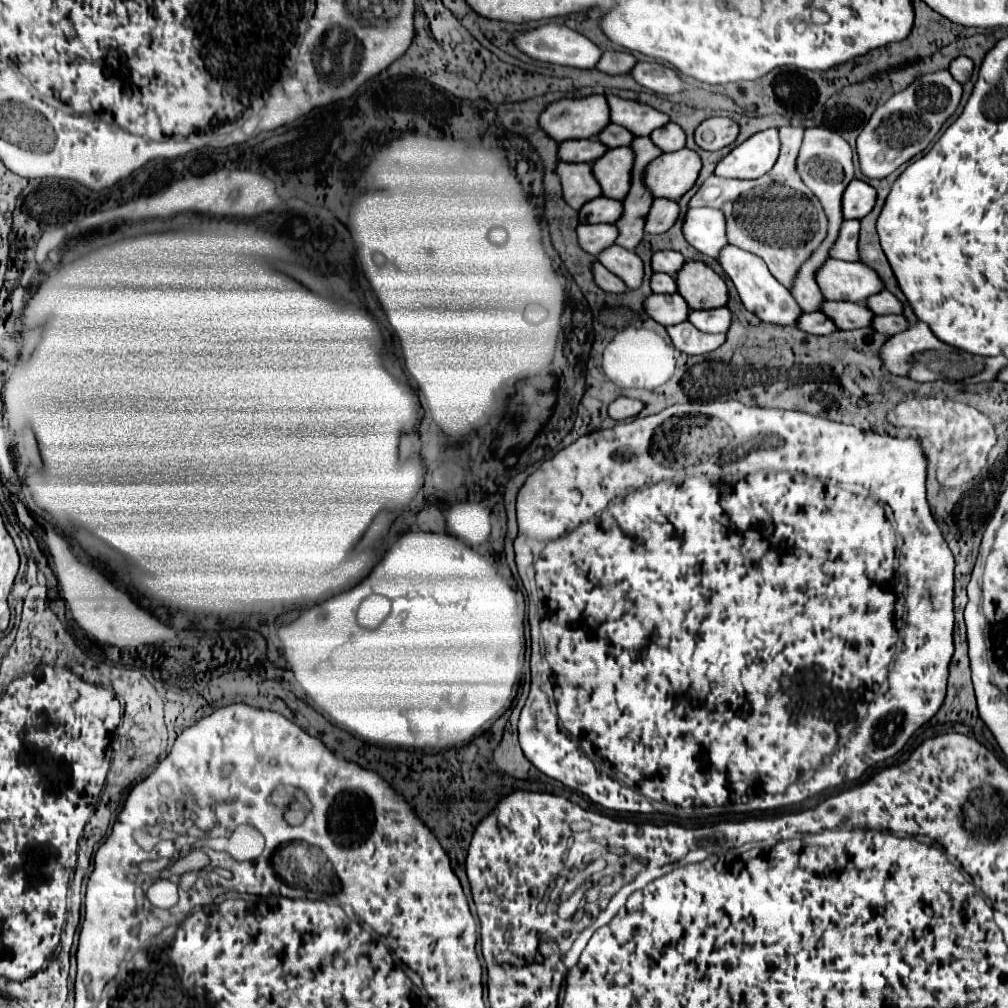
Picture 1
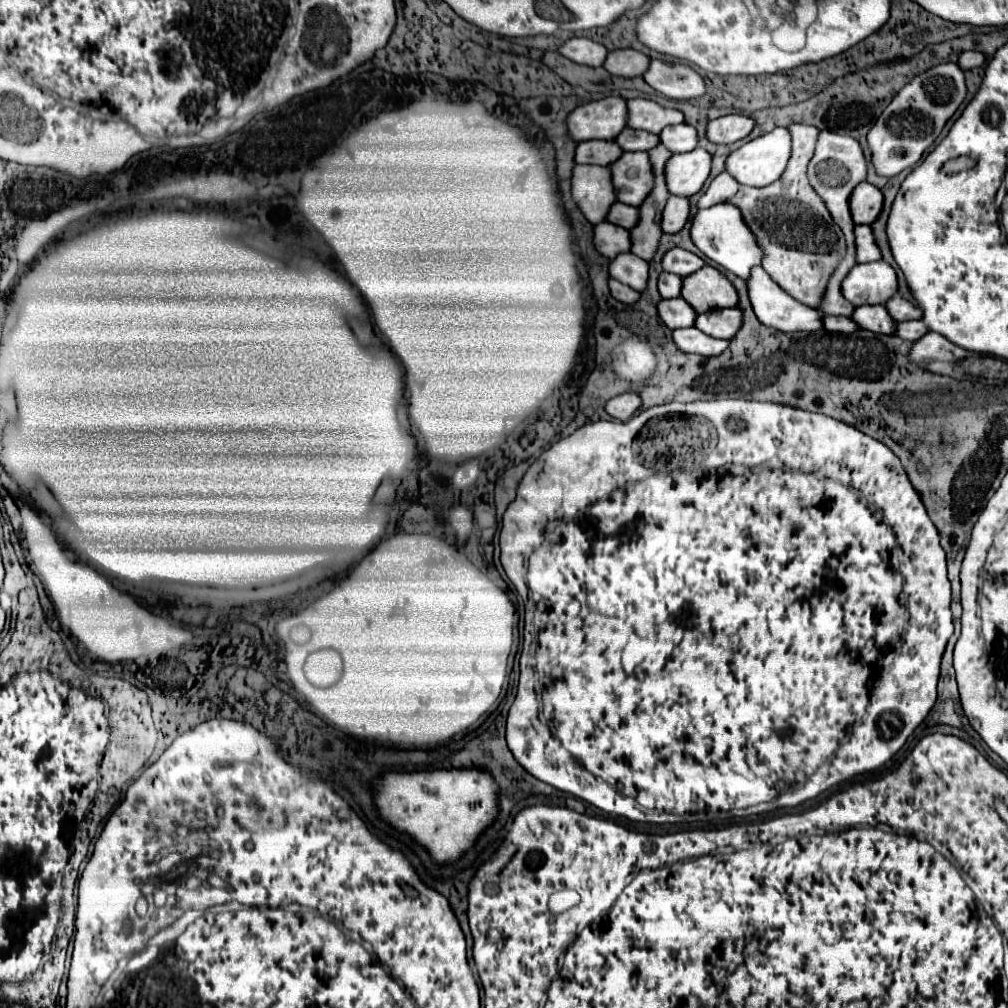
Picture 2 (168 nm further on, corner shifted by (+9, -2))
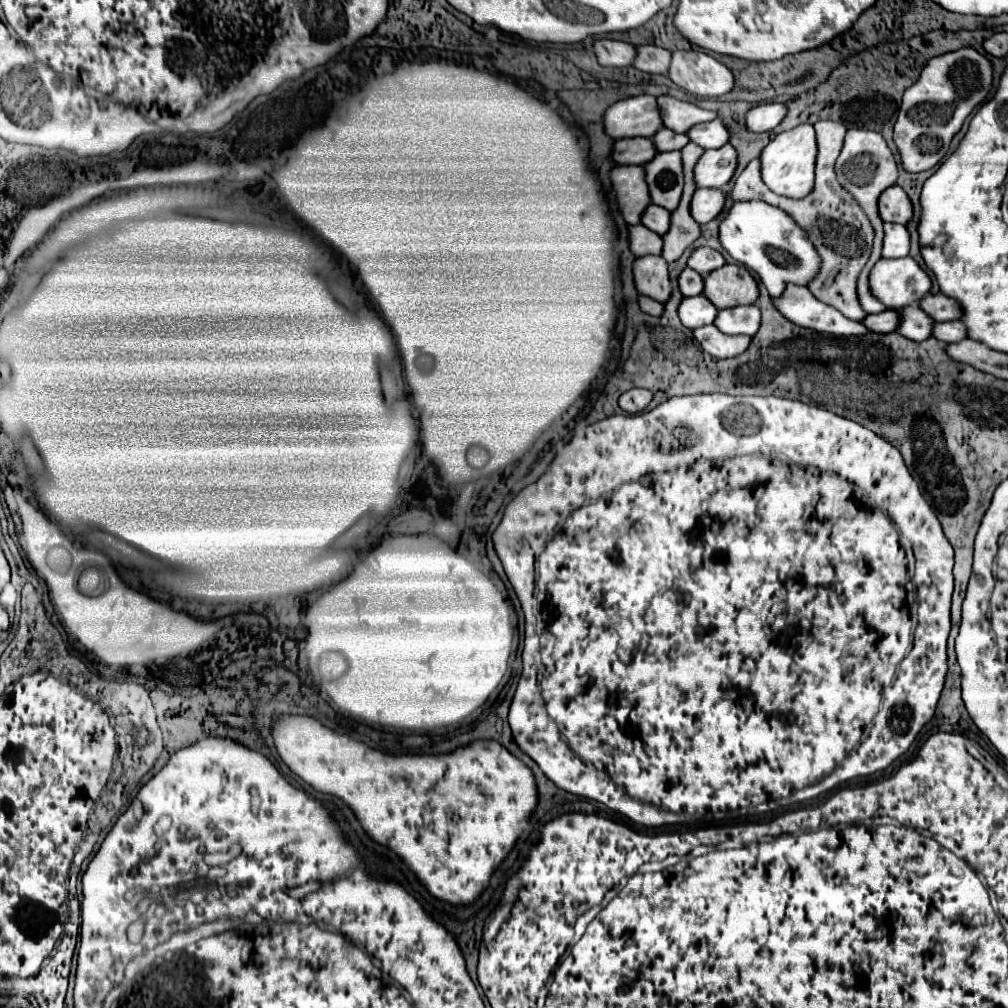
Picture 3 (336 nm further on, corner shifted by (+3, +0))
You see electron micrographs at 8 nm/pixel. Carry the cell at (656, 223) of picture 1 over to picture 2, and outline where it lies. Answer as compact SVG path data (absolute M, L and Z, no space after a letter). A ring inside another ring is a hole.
M671 195L667 205L665 205L665 211L663 211L663 221L661 221L663 231L665 233L681 231L685 227L685 223L687 223L689 209L691 209L691 203L689 203L687 197Z

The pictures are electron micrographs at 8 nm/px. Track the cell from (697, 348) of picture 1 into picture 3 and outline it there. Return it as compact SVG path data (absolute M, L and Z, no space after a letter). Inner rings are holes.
M715 325L693 329L693 335L699 341L701 349L713 355L715 359L727 359L727 357L741 355L751 343L749 335L725 335Z

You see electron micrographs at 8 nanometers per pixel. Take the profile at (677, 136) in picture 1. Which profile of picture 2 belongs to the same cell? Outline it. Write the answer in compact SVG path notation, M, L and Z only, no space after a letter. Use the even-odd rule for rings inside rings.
M687 123L671 125L671 127L663 129L659 137L661 137L661 143L667 145L667 149L671 149L673 153L693 151L699 145L697 129L693 125L687 125Z

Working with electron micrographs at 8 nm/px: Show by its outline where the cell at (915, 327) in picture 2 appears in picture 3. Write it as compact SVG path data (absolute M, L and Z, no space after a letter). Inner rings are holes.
M945 321L933 325L933 337L945 343L955 343L965 339L965 325L959 321Z

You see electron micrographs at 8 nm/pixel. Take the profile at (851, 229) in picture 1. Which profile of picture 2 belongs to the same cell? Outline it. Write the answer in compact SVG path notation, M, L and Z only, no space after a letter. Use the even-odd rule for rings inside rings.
M857 225L855 235L857 235L857 261L859 263L879 261L881 249L879 249L877 239L873 235L873 227L871 225Z

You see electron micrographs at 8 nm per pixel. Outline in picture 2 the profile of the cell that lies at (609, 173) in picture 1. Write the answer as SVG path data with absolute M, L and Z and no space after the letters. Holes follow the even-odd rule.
M623 153L623 157L611 165L611 171L617 199L627 205L639 207L639 201L643 201L655 185L655 175L647 153Z

